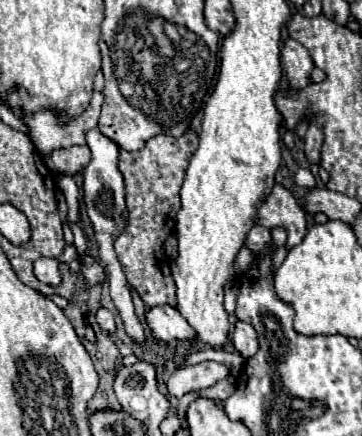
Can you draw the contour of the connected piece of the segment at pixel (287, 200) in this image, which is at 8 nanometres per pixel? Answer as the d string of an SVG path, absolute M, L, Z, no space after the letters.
M279 184L273 186L269 198L261 206L257 222L269 230L283 228L287 232L287 250L297 246L307 232L305 212L299 208L293 194Z

